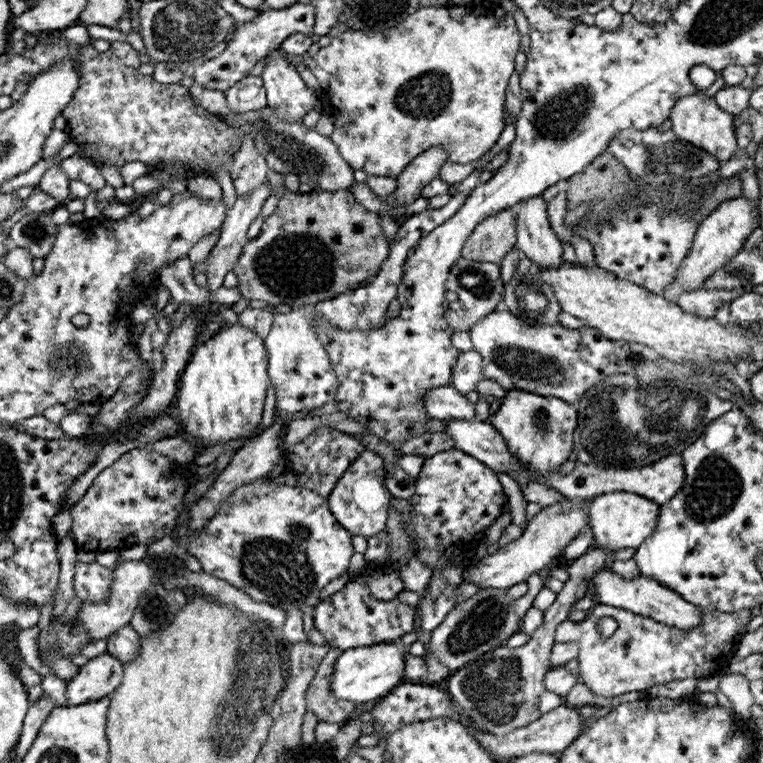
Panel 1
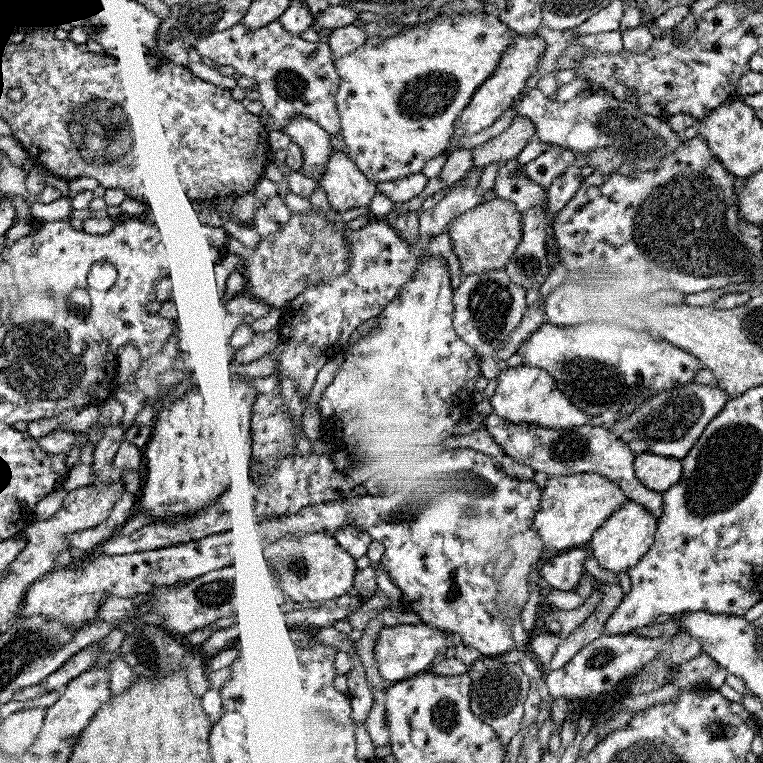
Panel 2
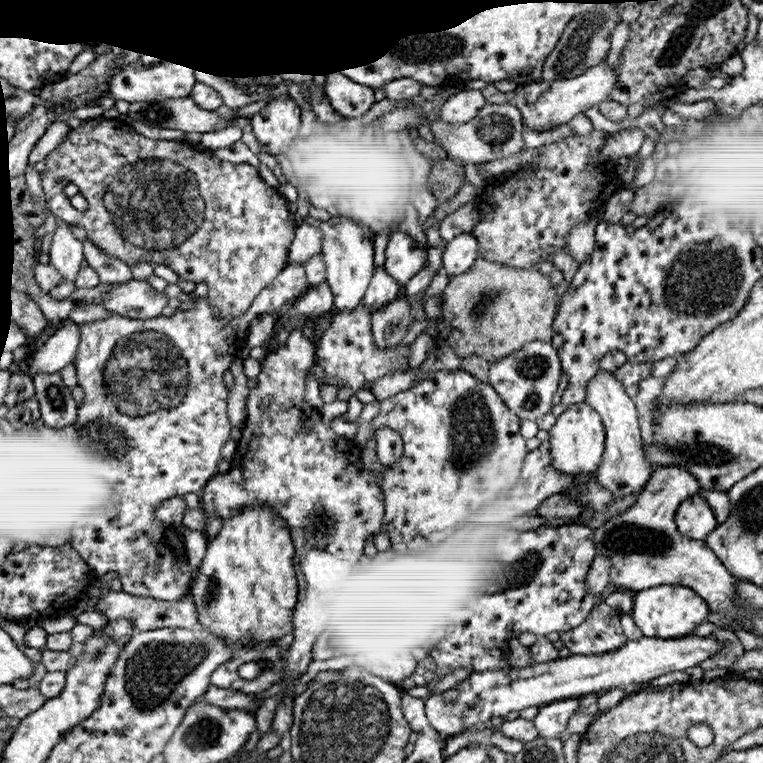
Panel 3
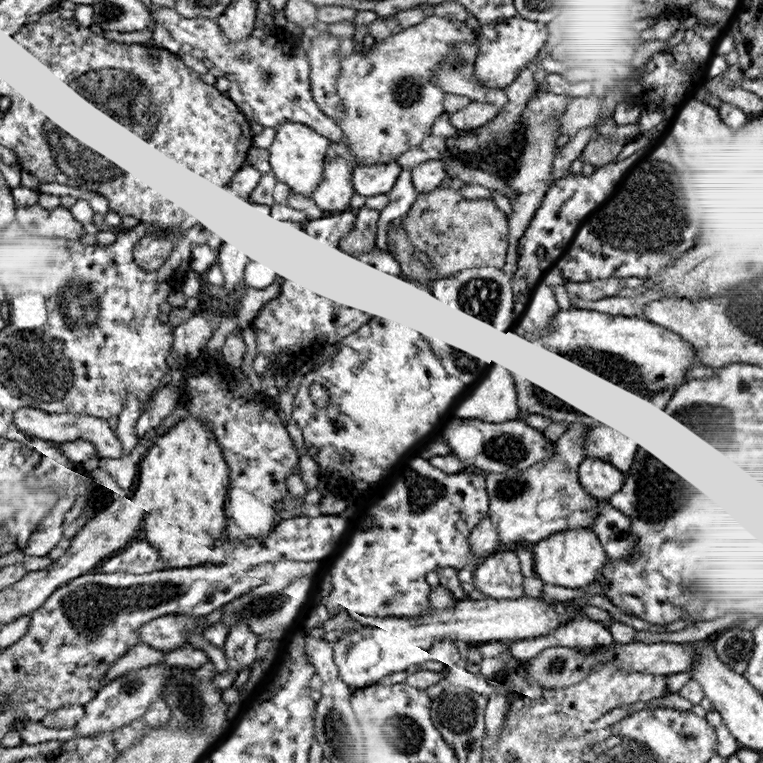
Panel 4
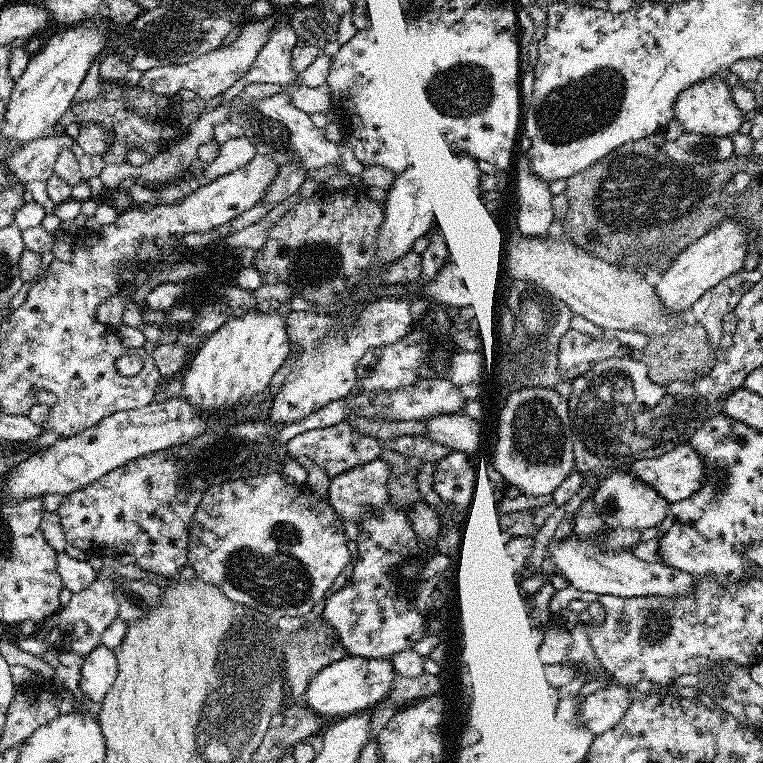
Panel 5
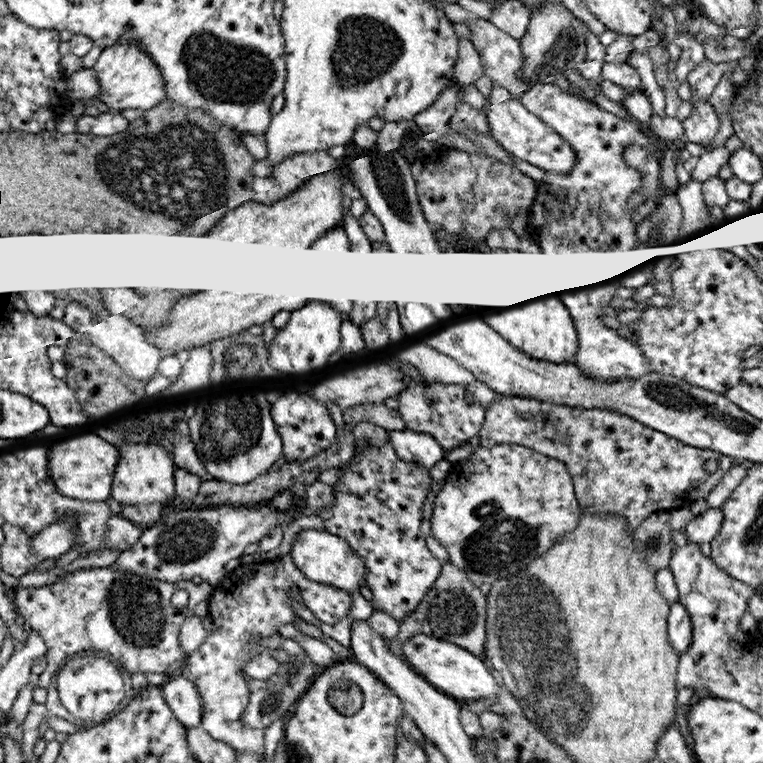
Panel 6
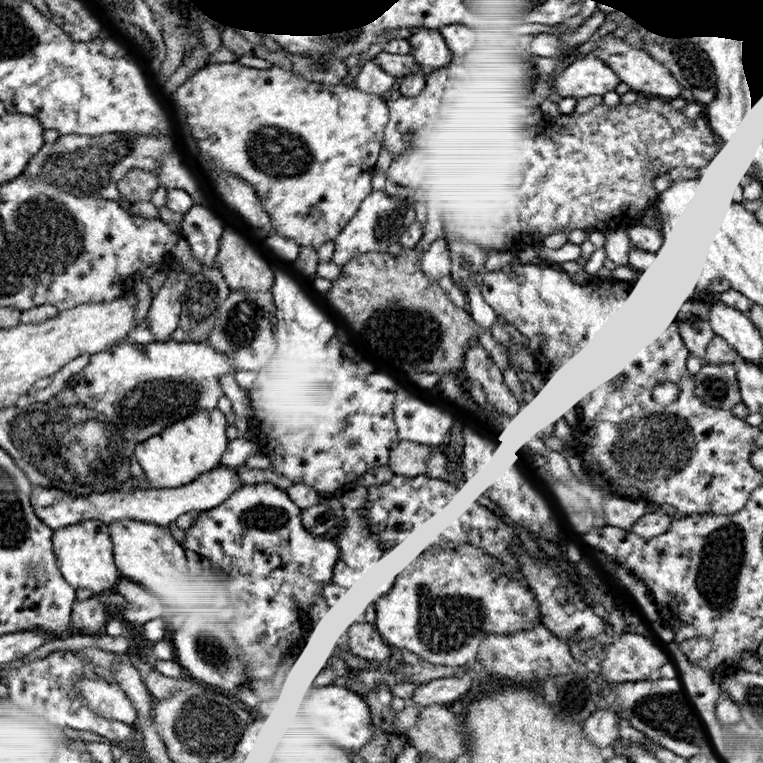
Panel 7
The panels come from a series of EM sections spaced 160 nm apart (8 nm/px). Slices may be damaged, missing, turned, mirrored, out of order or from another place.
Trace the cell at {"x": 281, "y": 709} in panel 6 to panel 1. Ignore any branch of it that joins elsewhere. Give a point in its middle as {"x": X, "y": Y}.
{"x": 500, "y": 692}

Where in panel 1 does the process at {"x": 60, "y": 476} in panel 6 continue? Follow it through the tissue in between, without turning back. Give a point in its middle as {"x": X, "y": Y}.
{"x": 662, "y": 482}

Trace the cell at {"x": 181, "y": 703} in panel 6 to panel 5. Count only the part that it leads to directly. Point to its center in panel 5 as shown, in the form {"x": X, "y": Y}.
{"x": 599, "y": 712}

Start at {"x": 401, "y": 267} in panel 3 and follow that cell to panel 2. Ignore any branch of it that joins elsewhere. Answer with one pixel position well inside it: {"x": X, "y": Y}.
{"x": 402, "y": 190}

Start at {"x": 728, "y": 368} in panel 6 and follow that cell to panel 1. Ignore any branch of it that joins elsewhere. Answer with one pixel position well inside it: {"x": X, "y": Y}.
{"x": 36, "y": 359}

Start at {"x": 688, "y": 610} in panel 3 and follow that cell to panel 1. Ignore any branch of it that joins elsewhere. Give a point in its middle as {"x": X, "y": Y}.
{"x": 620, "y": 520}

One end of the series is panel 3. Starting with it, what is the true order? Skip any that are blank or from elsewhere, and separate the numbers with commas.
3, 4, 2, 7, 1, 5, 6

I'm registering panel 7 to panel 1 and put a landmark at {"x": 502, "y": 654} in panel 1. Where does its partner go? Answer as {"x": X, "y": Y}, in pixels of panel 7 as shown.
{"x": 193, "y": 689}

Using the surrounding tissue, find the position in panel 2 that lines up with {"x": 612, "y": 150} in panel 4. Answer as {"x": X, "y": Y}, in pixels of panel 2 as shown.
{"x": 626, "y": 151}

